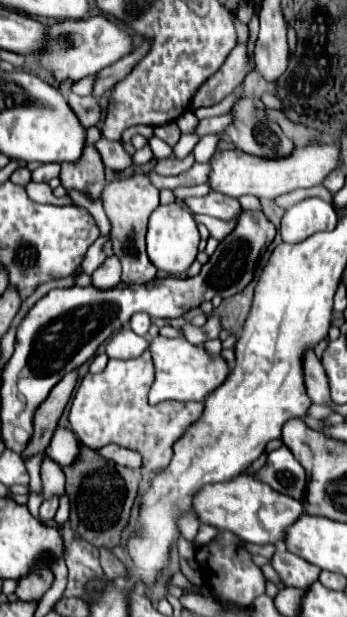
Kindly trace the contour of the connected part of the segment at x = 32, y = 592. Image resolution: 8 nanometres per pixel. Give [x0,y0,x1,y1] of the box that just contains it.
[16,563,54,601]

